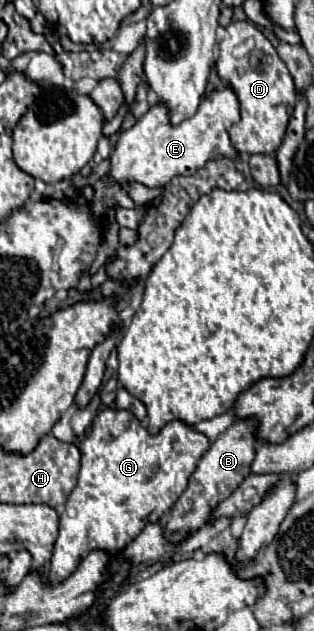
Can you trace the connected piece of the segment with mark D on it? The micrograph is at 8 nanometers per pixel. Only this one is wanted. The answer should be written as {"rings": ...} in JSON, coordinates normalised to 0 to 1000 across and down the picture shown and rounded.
{"rings":[[[742,33],[723,43],[723,62],[710,62],[697,71],[691,113],[704,128],[742,138],[768,166],[768,192],[729,204],[742,233],[761,242],[793,246],[876,242],[901,223],[939,166],[939,138],[920,109],[812,36]]]}

